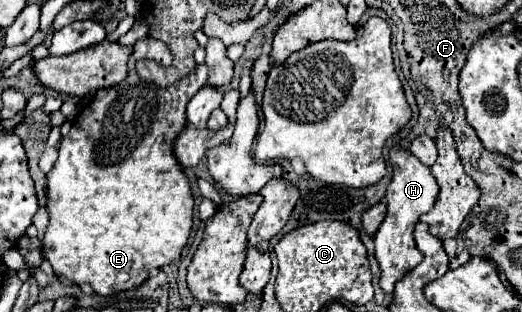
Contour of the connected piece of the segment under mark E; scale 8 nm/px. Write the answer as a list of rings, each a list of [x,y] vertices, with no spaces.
[[[144,37],[140,41],[136,41],[134,45],[134,53],[130,57],[130,73],[128,77],[120,83],[120,91],[118,85],[114,85],[114,89],[100,89],[96,91],[92,103],[72,121],[72,129],[66,137],[62,137],[60,141],[60,155],[54,163],[54,169],[46,175],[48,177],[48,213],[50,213],[50,223],[48,223],[48,231],[44,235],[44,259],[50,261],[52,269],[56,275],[62,275],[66,279],[72,279],[76,285],[80,283],[88,283],[96,293],[100,295],[112,295],[114,291],[128,291],[134,289],[138,285],[142,285],[144,279],[148,279],[148,275],[154,269],[160,269],[164,265],[170,265],[172,261],[176,261],[190,237],[190,229],[192,229],[192,213],[194,213],[194,195],[192,195],[192,187],[190,181],[182,169],[182,165],[176,161],[174,155],[174,141],[178,137],[178,133],[182,133],[182,129],[186,127],[186,105],[188,101],[194,97],[194,93],[198,93],[204,83],[208,83],[208,67],[206,65],[196,65],[196,69],[192,73],[188,73],[186,77],[180,79],[180,83],[170,85],[170,87],[158,87],[154,83],[146,83],[136,75],[136,61],[138,59],[154,59],[158,63],[170,63],[170,49],[166,47],[164,41],[152,39],[152,37]]]

